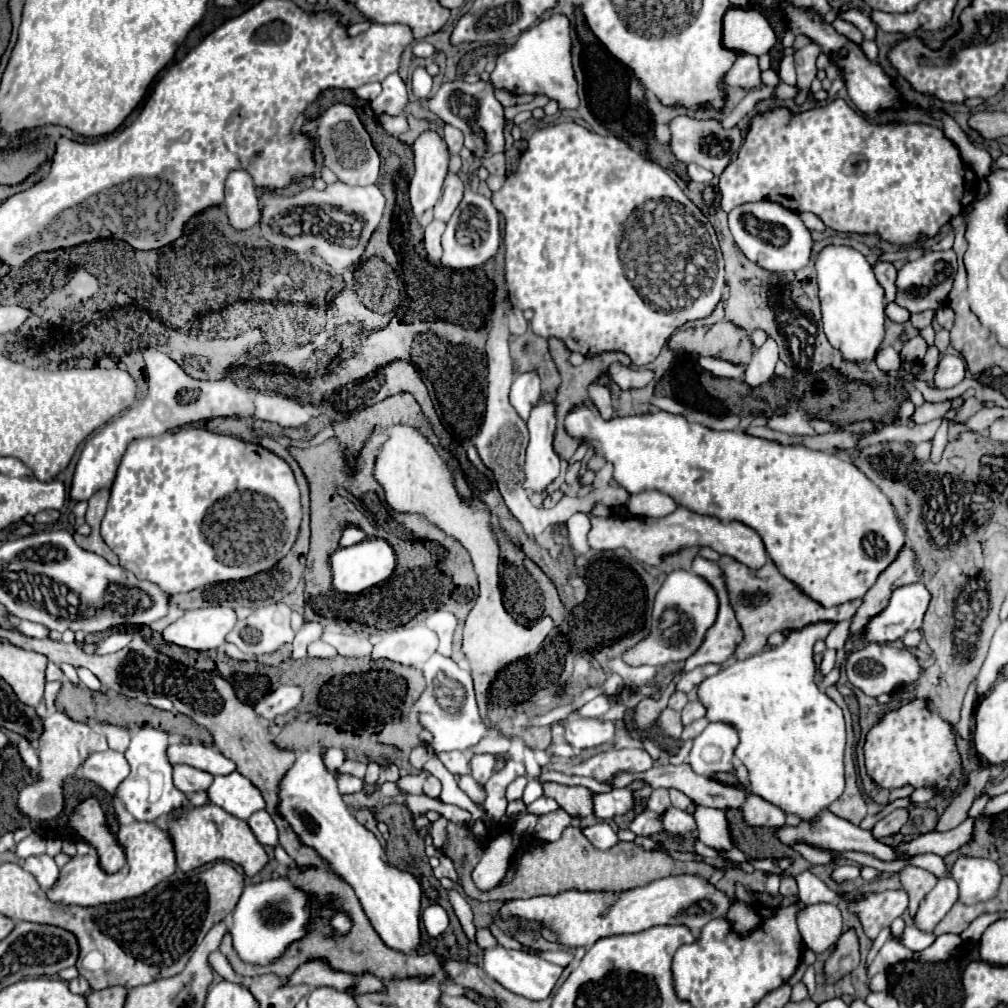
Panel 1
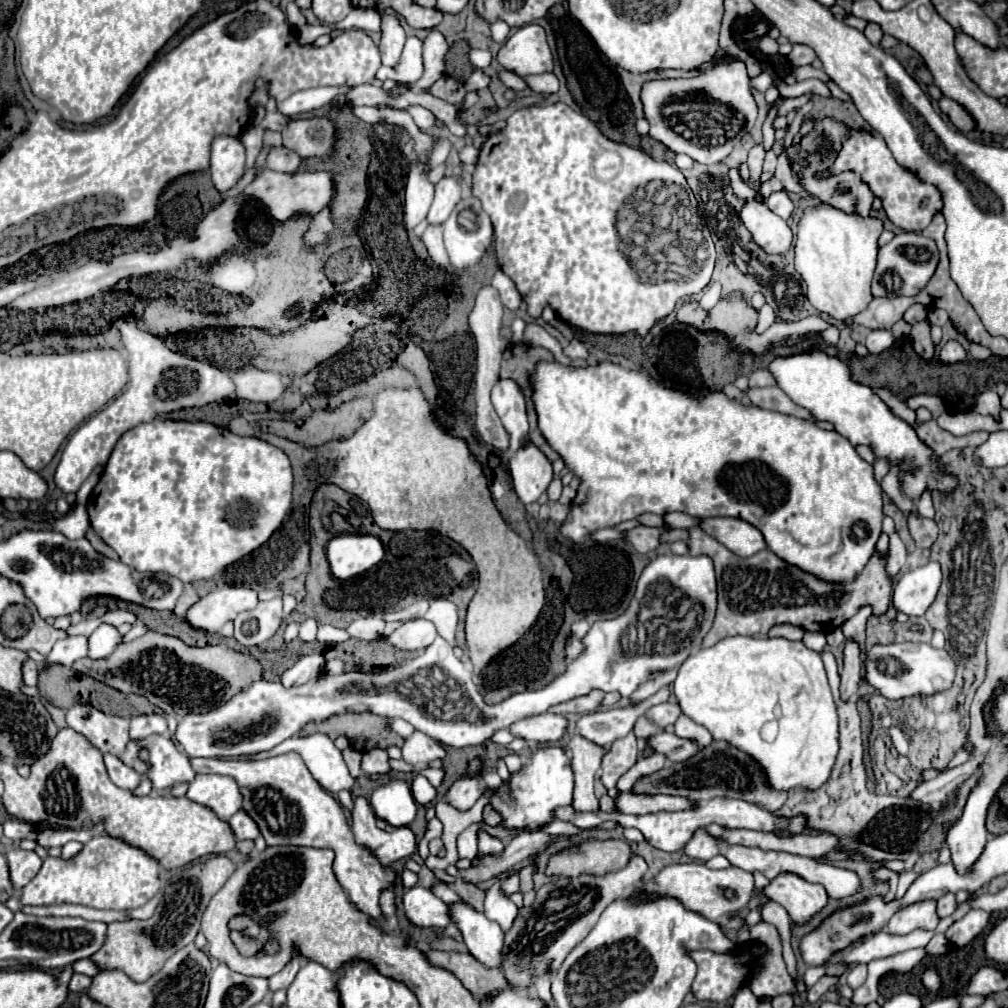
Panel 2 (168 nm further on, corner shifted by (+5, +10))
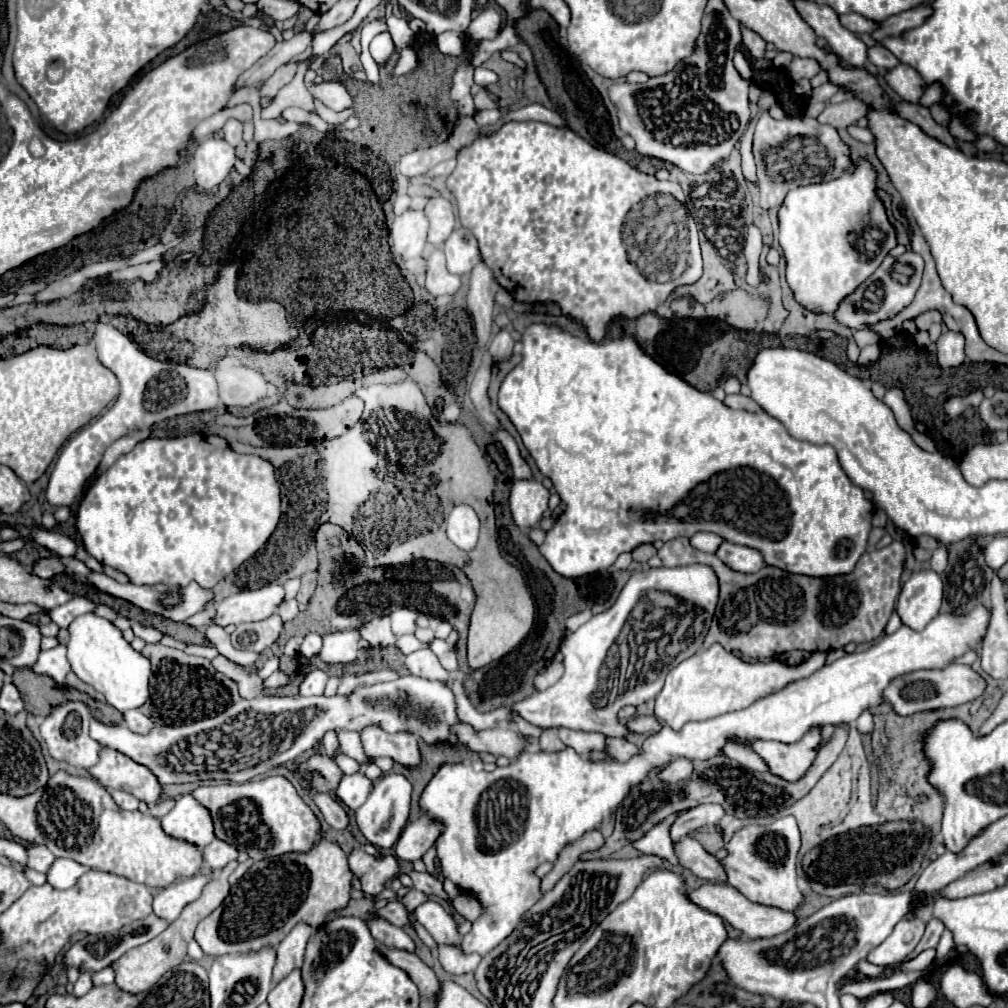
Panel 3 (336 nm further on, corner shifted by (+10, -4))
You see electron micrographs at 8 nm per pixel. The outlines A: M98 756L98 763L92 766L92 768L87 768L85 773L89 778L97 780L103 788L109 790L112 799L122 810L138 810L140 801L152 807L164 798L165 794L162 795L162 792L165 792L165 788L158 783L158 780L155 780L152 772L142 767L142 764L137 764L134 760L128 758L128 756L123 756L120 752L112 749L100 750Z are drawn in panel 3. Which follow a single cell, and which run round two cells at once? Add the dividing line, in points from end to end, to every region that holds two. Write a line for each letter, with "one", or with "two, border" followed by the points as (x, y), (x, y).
A: two, border (109, 790), (111, 788), (125, 791), (139, 801)

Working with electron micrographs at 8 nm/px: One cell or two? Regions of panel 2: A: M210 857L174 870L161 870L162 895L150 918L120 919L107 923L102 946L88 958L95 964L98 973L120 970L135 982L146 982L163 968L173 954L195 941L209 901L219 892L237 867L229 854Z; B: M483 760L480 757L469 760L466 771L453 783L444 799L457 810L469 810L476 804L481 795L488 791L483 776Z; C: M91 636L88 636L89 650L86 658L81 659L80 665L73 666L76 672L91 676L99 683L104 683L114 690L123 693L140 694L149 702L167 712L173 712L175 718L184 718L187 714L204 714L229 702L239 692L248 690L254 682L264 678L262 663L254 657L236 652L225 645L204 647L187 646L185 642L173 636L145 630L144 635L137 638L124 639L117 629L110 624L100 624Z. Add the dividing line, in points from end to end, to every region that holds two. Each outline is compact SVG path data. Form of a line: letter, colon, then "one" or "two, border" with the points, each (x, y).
A: one
B: one
C: two, border (124, 639), (105, 657), (87, 657)

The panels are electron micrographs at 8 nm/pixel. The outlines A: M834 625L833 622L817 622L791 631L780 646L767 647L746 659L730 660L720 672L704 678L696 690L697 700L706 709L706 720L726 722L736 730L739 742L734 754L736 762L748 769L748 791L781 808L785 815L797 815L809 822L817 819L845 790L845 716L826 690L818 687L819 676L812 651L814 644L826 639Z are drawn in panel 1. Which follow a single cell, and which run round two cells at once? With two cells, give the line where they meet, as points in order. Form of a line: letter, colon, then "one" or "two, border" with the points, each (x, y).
A: one

